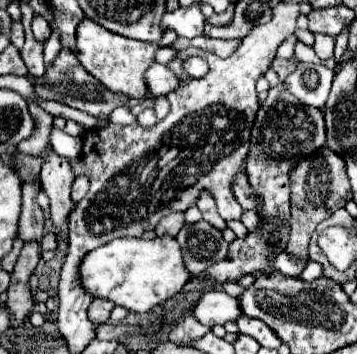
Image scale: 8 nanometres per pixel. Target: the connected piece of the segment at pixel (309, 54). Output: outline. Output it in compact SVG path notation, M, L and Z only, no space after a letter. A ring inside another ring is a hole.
M301 41L295 43L295 55L293 55L293 59L295 59L297 63L323 63L323 65L327 65L327 61L321 61L321 59L315 55L313 47L307 47L307 45L303 45Z

